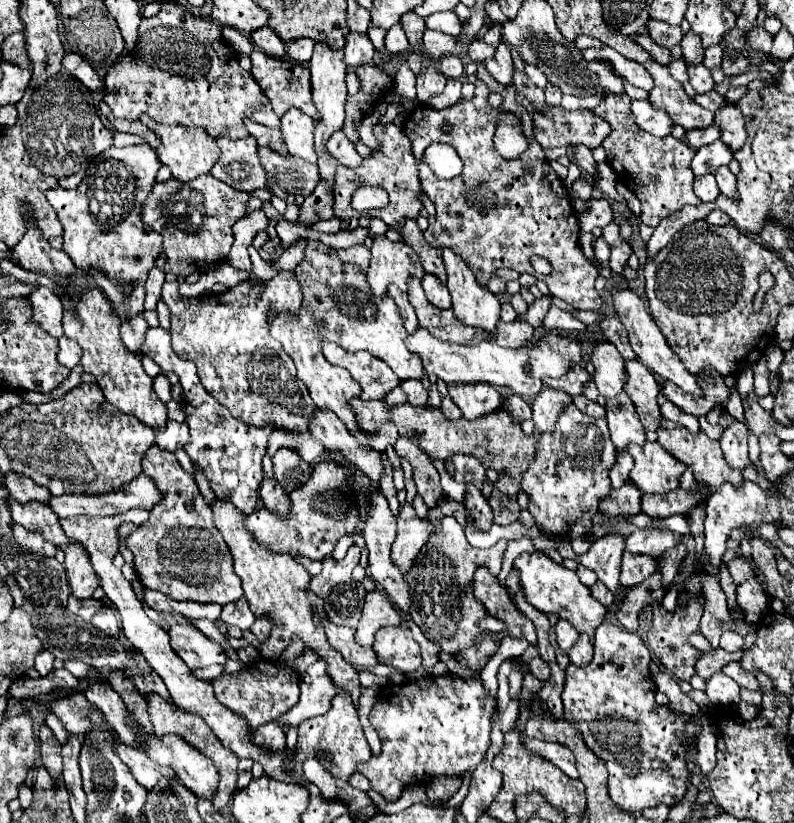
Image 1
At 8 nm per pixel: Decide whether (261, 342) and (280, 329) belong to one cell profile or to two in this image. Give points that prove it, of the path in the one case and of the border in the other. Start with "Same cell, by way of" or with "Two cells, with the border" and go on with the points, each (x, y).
Two cells, with the border (303, 297), (298, 313), (281, 313), (273, 317), (270, 322), (271, 337), (280, 342), (284, 352), (290, 356), (296, 367)

